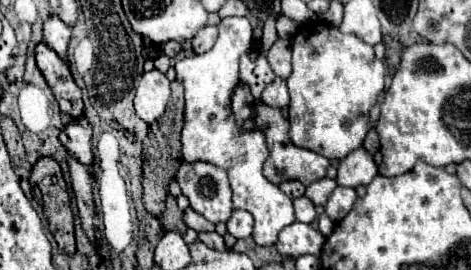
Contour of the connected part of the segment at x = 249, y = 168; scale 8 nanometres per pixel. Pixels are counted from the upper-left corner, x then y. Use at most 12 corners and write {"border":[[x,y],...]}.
{"border":[[248,18],[174,64],[186,90],[182,156],[228,170],[254,242],[276,244],[292,200],[262,174],[264,134],[230,110]]}

